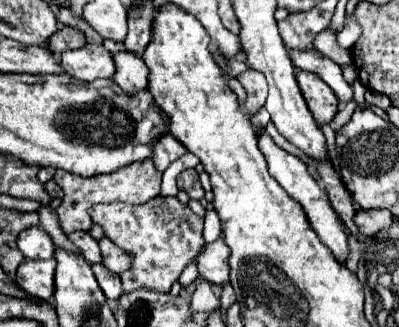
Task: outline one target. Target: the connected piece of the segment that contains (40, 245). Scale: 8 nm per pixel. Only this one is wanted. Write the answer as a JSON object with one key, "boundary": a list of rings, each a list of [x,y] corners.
{"boundary":[[[30,227],[18,237],[18,249],[26,259],[52,259],[54,243],[48,233],[38,227]]]}

